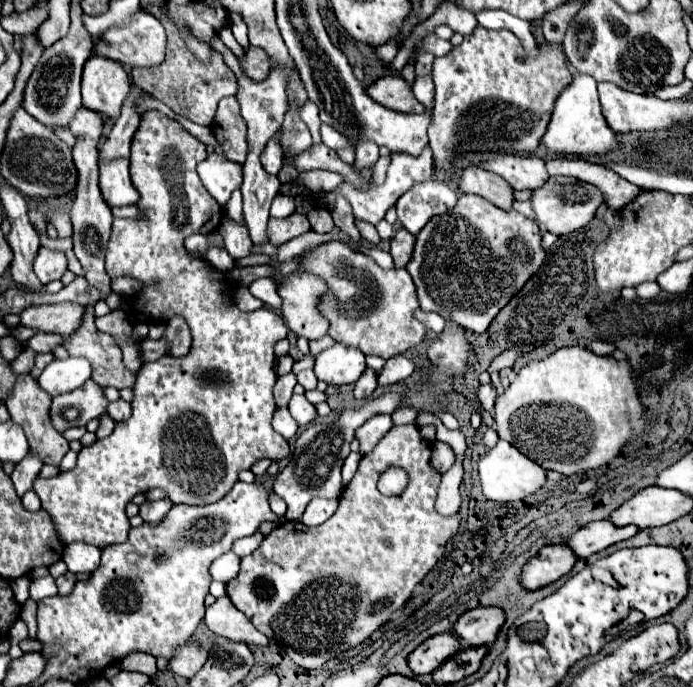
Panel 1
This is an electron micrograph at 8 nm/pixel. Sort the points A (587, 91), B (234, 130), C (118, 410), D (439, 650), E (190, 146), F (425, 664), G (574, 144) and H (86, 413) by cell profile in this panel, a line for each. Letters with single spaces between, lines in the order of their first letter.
A G
B
C
D F
E
H

